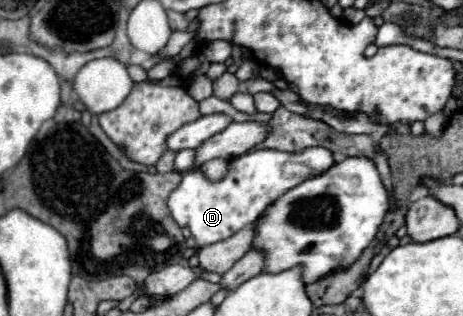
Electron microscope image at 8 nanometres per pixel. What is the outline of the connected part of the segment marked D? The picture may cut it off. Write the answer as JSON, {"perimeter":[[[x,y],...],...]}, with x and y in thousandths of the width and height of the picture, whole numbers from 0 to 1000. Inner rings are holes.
{"perimeter":[[[667,465],[646,484],[616,484],[590,472],[546,472],[495,516],[490,560],[460,579],[430,535],[395,547],[391,585],[365,623],[374,693],[391,718],[408,718],[425,782],[443,782],[499,750],[529,712],[551,706],[581,649],[637,585],[702,547],[724,522],[719,484],[702,465]]]}

